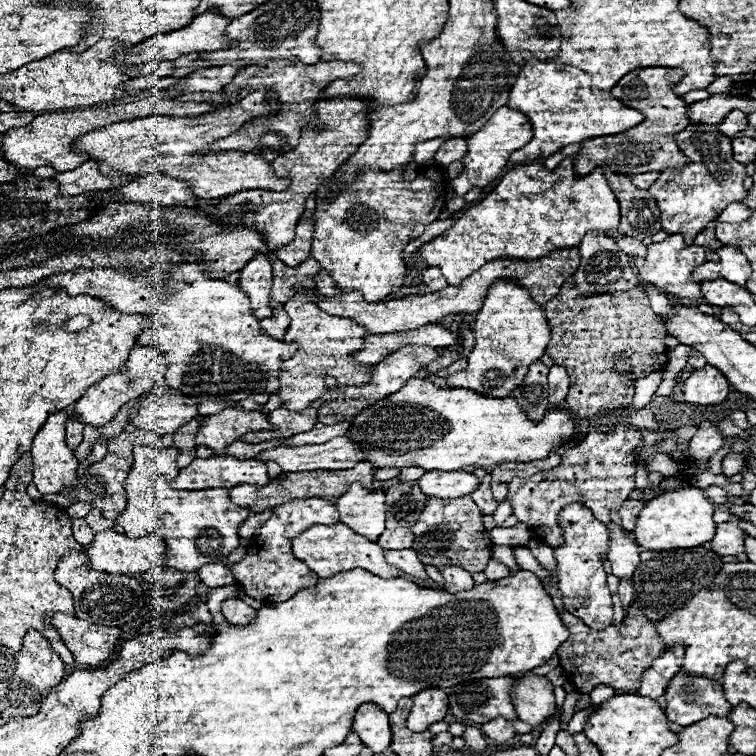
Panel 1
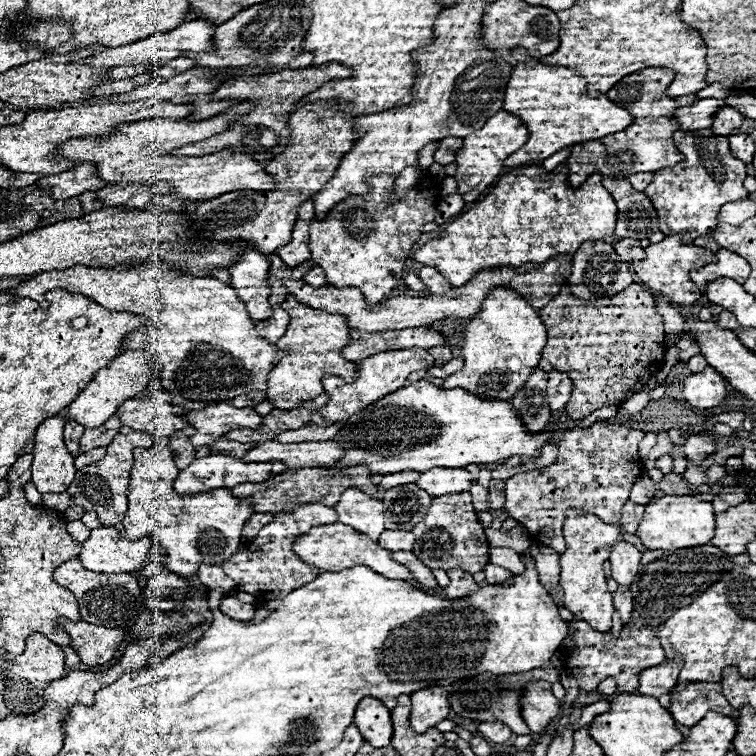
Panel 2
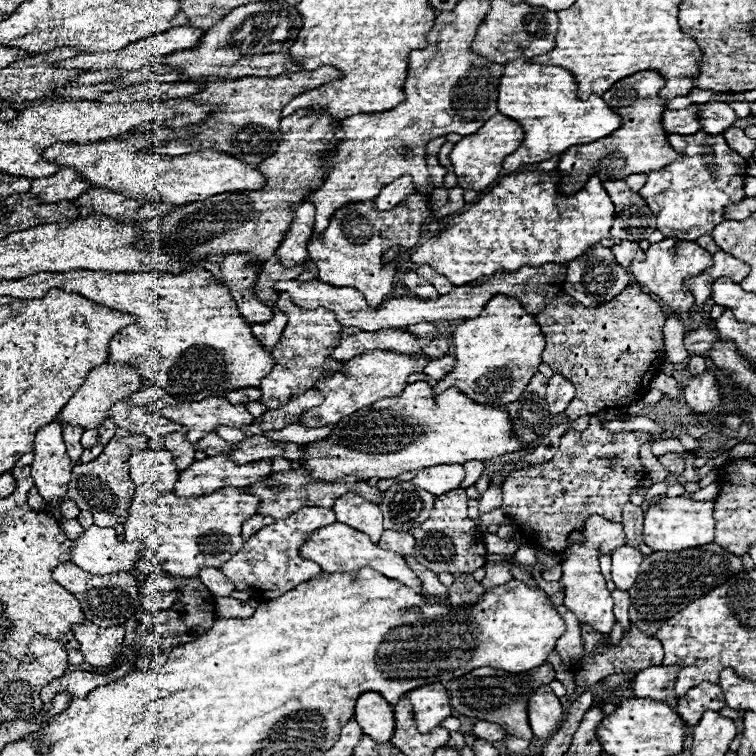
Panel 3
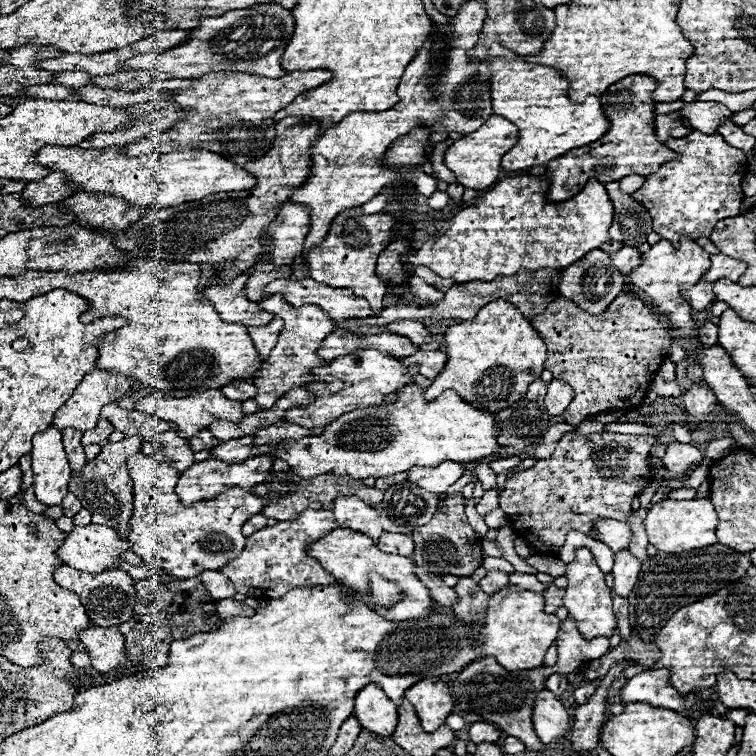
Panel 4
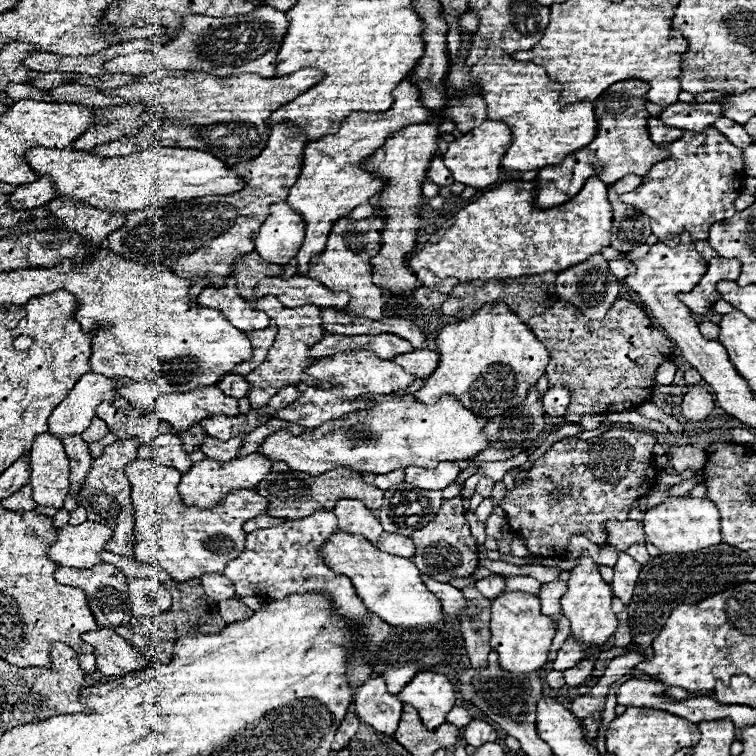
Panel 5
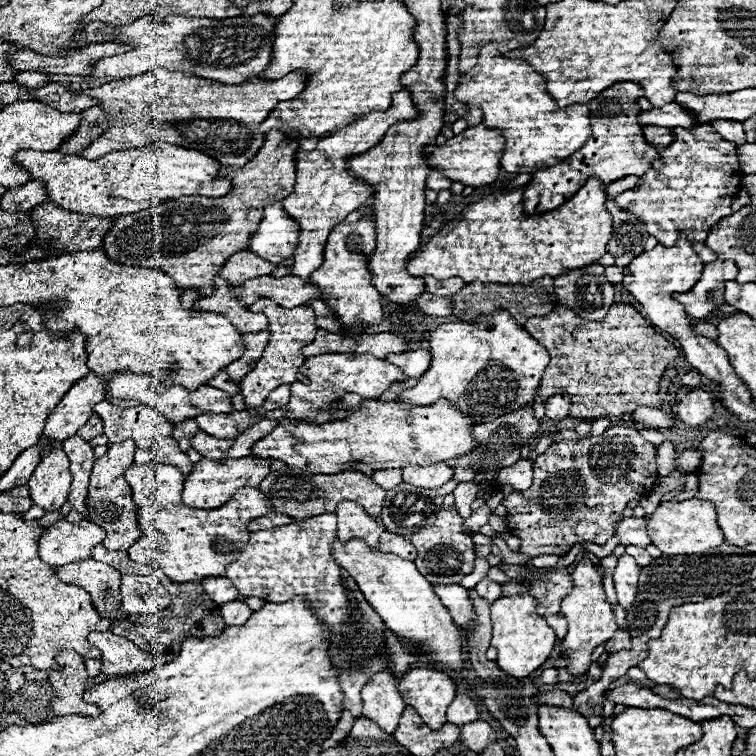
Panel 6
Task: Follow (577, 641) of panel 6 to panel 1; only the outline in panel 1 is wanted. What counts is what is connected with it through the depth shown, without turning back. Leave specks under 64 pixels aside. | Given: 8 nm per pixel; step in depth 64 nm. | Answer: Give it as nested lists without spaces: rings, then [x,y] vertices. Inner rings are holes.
[[[568,504],[558,514],[562,528],[562,546],[554,548],[558,588],[562,592],[564,608],[580,618],[594,630],[604,630],[612,624],[612,594],[606,584],[606,572],[602,561],[608,552],[608,528],[594,518],[594,514],[582,504]]]

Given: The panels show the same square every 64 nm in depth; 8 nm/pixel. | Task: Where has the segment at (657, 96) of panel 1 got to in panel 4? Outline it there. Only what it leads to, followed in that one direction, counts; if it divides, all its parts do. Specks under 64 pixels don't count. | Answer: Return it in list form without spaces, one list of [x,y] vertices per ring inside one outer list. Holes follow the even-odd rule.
[[[634,74],[632,78],[612,84],[600,96],[602,108],[612,122],[612,128],[608,134],[604,134],[604,138],[592,142],[592,146],[580,146],[580,150],[570,150],[568,154],[556,158],[556,162],[550,162],[550,200],[568,200],[576,196],[590,178],[598,178],[600,182],[616,182],[628,174],[648,176],[652,170],[656,170],[656,166],[662,166],[664,162],[670,162],[678,156],[662,142],[656,142],[656,126],[652,126],[656,102],[652,102],[652,90],[656,90],[656,78]]]

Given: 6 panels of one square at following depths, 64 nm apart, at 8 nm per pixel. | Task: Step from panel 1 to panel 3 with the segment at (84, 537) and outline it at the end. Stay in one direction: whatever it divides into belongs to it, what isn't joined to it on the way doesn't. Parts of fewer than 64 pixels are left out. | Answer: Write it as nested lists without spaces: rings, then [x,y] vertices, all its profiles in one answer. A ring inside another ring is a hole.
[[[76,518],[74,520],[62,520],[60,522],[60,528],[66,532],[66,536],[72,540],[72,538],[78,538],[80,536],[80,530],[84,530],[78,522],[76,522]]]

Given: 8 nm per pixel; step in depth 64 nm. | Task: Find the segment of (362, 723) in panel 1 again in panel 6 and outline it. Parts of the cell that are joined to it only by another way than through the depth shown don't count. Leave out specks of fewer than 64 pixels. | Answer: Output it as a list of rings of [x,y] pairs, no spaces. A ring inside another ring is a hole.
[[[380,672],[362,690],[362,716],[374,720],[386,734],[394,734],[406,706],[396,690],[396,684],[398,682],[390,672]]]

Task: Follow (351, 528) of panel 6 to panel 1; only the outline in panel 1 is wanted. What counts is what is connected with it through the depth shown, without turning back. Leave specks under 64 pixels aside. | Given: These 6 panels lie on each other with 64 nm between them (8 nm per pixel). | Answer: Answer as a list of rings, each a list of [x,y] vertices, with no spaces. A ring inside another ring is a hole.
[[[354,482],[344,496],[338,498],[336,508],[340,522],[352,528],[356,534],[374,540],[384,532],[386,500],[384,490],[366,490]]]

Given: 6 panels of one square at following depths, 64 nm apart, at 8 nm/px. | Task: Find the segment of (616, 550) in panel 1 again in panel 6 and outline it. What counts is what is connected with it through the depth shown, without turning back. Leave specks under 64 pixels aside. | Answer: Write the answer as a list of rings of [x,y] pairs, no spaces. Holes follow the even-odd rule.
[[[622,554],[618,558],[616,570],[614,570],[614,588],[618,594],[618,604],[622,608],[630,608],[634,598],[636,598],[636,588],[638,588],[638,574],[640,574],[640,566],[636,564],[636,560],[628,554]]]

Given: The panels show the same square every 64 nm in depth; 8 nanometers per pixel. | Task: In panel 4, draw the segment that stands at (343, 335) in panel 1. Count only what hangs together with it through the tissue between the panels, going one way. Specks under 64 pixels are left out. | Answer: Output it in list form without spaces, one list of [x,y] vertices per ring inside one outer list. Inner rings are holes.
[[[274,294],[272,298],[266,298],[264,302],[260,302],[260,308],[270,314],[278,314],[284,320],[284,328],[278,336],[276,346],[266,358],[266,364],[262,366],[260,374],[254,378],[254,384],[258,388],[258,394],[254,400],[262,410],[268,410],[268,406],[274,406],[280,394],[286,394],[288,390],[302,388],[304,384],[308,384],[310,378],[312,380],[314,376],[308,375],[312,374],[312,368],[324,366],[326,360],[318,358],[316,350],[320,348],[320,342],[324,342],[324,338],[328,338],[328,334],[336,330],[336,326],[334,326],[334,320],[328,316],[328,312],[324,312],[320,306],[300,306],[300,308],[288,306],[282,294]],[[300,376],[309,376],[309,378],[300,378]]]

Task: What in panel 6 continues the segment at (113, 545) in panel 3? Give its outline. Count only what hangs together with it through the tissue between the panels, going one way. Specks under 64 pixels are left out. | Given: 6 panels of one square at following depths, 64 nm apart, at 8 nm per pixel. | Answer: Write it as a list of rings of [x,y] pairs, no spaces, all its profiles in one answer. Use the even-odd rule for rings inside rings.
[[[66,520],[48,526],[40,538],[40,558],[56,568],[92,558],[94,546],[102,544],[106,532],[94,522],[70,524]]]

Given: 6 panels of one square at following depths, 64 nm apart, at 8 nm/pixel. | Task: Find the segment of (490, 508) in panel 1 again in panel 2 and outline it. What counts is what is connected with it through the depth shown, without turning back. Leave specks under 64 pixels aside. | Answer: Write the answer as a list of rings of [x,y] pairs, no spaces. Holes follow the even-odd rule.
[[[474,484],[472,490],[470,490],[470,494],[472,494],[474,508],[478,512],[488,512],[488,488],[484,488],[480,484]]]

